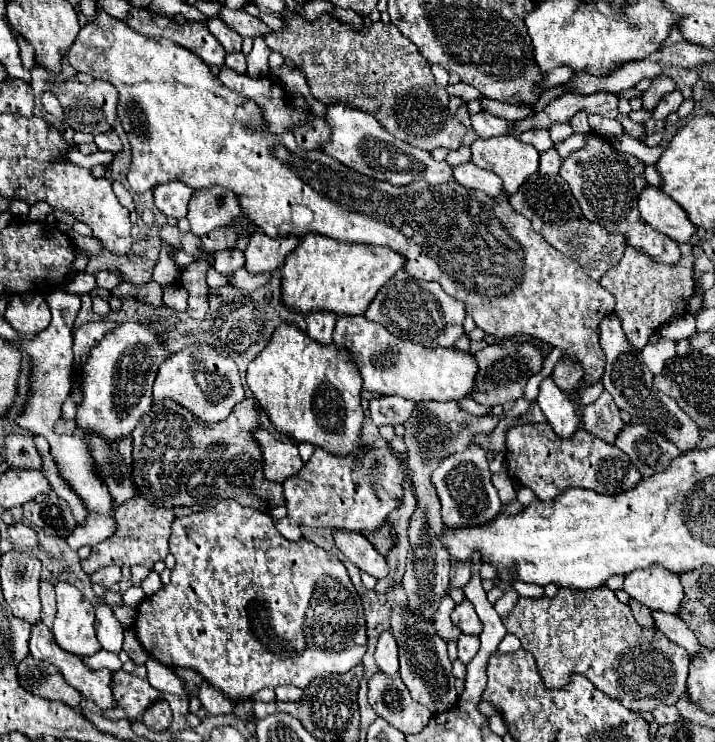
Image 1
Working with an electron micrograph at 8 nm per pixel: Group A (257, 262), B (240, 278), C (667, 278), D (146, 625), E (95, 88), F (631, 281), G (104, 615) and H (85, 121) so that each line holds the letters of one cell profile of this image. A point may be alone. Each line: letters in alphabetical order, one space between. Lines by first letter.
A
B
C F
D
E H
G

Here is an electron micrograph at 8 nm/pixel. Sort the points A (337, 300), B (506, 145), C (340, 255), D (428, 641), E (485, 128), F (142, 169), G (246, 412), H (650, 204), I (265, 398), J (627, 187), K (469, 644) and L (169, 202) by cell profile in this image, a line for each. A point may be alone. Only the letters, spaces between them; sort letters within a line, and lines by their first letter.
A C
B
D
E
F
G
H
I
J
K
L

